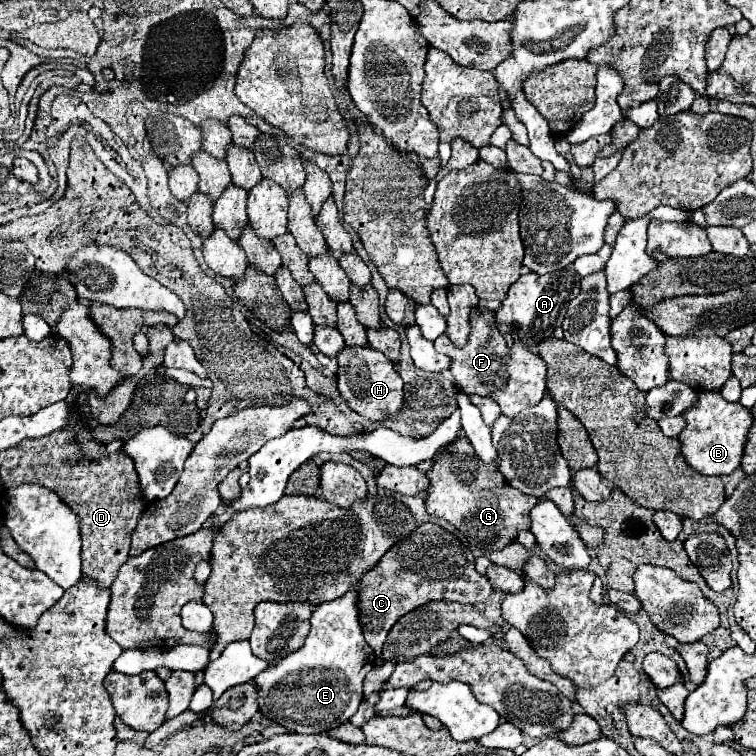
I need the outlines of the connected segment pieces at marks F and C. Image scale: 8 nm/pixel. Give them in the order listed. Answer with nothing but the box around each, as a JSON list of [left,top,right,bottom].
[[435,305,545,417],[357,523,493,655]]

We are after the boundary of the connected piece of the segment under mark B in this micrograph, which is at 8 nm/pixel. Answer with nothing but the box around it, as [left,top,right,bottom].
[679,393,753,475]

